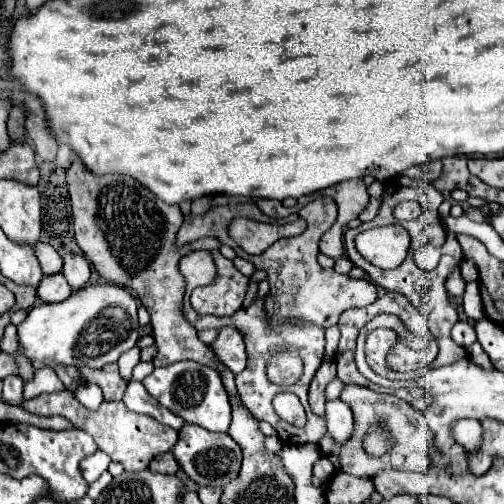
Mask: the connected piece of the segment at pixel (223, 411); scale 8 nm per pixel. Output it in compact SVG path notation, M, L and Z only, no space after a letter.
M184 360L184 362L164 366L164 368L156 368L150 376L146 376L142 380L142 384L162 406L166 406L170 412L182 416L184 422L198 424L212 432L228 432L230 420L232 420L232 416L230 416L232 406L230 406L230 398L224 390L222 378L214 368L192 362L192 360Z

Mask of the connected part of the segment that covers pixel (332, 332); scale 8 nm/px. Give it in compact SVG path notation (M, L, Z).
M330 326L326 330L326 358L334 358L334 352L338 348L338 338L340 338L340 332L336 326Z

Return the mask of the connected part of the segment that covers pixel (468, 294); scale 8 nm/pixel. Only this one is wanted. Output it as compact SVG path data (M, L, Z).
M478 282L466 284L466 292L464 292L464 312L466 312L466 316L468 316L472 322L486 318L486 316L484 316L484 308L482 308L482 300L480 300Z

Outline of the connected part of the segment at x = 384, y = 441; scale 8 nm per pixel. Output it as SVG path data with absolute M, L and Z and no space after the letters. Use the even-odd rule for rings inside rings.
M376 426L376 428L372 428L370 434L366 436L364 448L366 448L366 452L370 452L372 456L380 456L380 454L384 454L384 452L390 448L390 440L388 440L386 432L382 432L382 428Z

